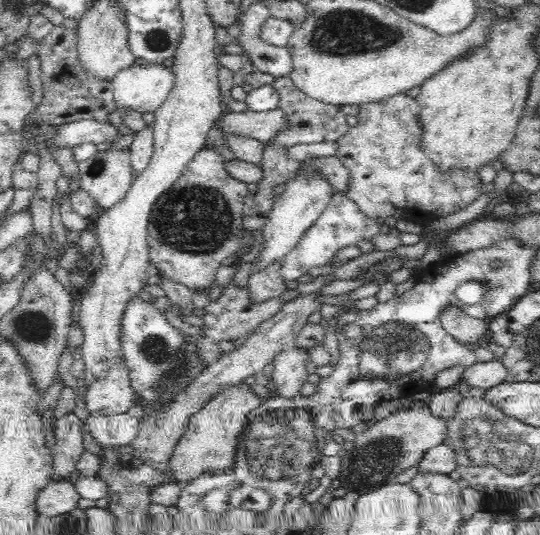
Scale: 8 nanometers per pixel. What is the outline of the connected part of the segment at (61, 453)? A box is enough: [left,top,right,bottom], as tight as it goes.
[51,414,84,481]

